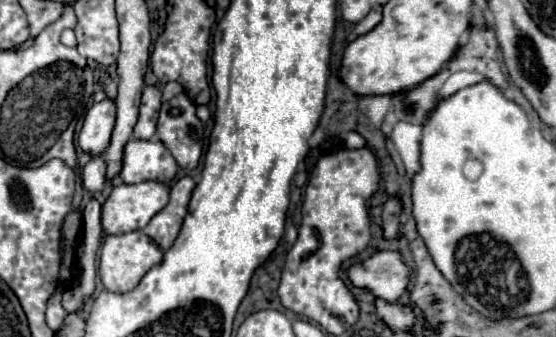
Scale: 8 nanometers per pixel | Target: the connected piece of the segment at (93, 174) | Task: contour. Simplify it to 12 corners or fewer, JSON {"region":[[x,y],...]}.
{"region":[[103,156],[83,168],[83,186],[89,192],[105,188]]}

